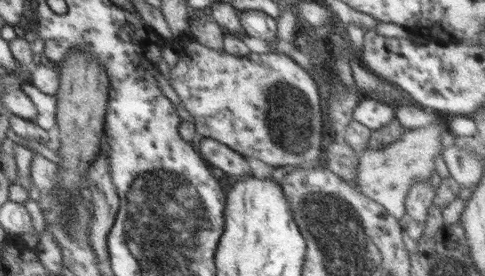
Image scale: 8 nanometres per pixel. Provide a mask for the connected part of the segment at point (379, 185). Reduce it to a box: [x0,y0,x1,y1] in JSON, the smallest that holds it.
[355,124,449,220]

